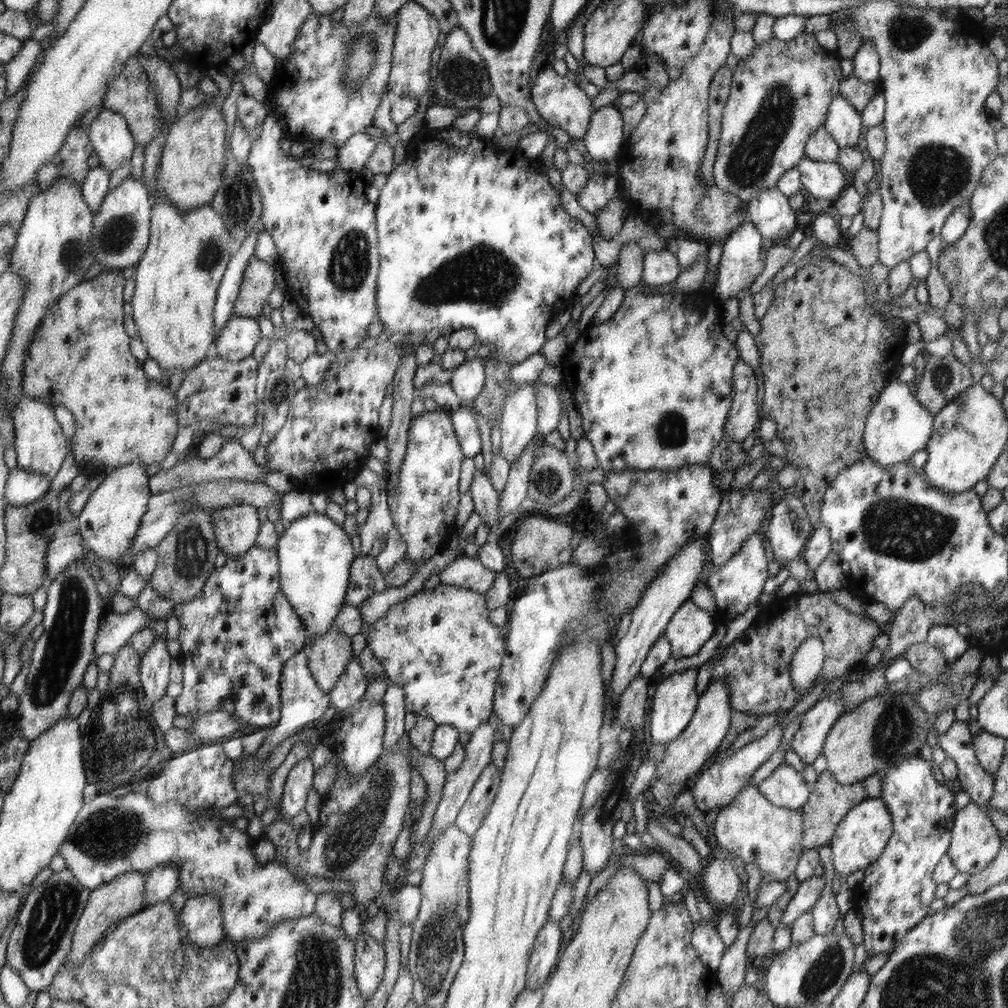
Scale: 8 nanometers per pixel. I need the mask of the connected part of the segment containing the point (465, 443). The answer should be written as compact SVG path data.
M461 407L452 413L452 423L455 424L455 434L464 455L474 459L483 450L483 440L479 434L478 420L471 410Z

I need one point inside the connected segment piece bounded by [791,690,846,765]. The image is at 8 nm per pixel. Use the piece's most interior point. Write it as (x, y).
(807, 742)

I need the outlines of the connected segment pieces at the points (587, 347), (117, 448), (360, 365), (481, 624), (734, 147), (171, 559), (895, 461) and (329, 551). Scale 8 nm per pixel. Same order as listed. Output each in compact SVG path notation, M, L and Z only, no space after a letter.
M638 282L634 288L624 289L624 298L616 314L608 322L592 323L589 329L585 330L577 338L577 342L571 348L571 354L578 361L576 371L570 376L570 390L574 398L575 407L579 410L582 418L584 438L591 445L599 460L599 469L606 473L625 472L628 470L676 470L684 467L707 464L714 448L723 439L724 424L726 423L728 412L730 411L732 395L732 374L734 364L738 360L738 347L735 342L724 336L722 332L722 320L720 320L720 304L706 304L702 302L702 310L696 306L696 300L688 296L690 300L684 302L684 294L680 292L668 292L659 294L654 290L648 293L644 283Z
M103 271L64 293L50 306L51 310L37 328L27 360L24 360L21 392L54 406L64 406L74 415L76 432L72 438L72 454L82 475L94 476L134 461L146 466L162 463L166 454L173 450L172 444L179 430L178 397L166 380L150 380L142 370L142 361L138 362L130 352L132 338L124 330L122 310L124 282L122 272Z
M386 341L373 349L356 347L330 357L330 367L320 385L305 386L296 391L284 427L267 446L266 469L300 480L299 490L309 493L330 493L335 488L343 488L348 482L354 482L362 462L366 462L366 456L369 456L370 444L384 438L381 428L378 428L378 410L386 396L386 386L395 378L400 364L403 364L403 356L400 344Z
M440 584L396 603L388 614L370 624L372 630L367 646L382 662L389 681L402 686L406 710L416 715L430 715L437 725L449 724L458 732L471 734L492 716L494 690L505 657L502 652L507 650L507 646L502 640L502 630L490 622L490 613L486 595L459 586Z
M808 32L800 33L794 40L790 40L789 42L784 42L772 36L769 42L757 44L753 52L745 60L738 62L733 70L731 95L728 96L725 108L723 109L719 138L720 145L718 145L718 152L713 166L713 180L721 190L727 191L729 194L738 196L738 198L748 202L756 193L759 193L760 190L775 188L778 185L779 178L782 177L787 170L794 169L800 164L806 157L805 146L806 142L808 142L808 138L810 138L810 134L816 132L820 126L823 126L827 120L828 109L831 106L831 102L835 96L840 94L839 90L842 88L842 80L844 78L844 76L842 76L842 70L840 70L840 62L841 58L838 58L834 52L828 52L826 48L822 48L822 46L816 42L816 38L812 36L812 33L808 34Z
M208 510L190 511L180 517L175 529L156 547L158 562L149 583L162 597L168 597L174 606L196 598L214 570L219 550L213 529L213 520Z
M897 377L888 382L879 401L875 402L866 423L867 456L885 468L899 466L918 451L926 450L934 433L935 416L915 398L912 384L904 383Z
M310 513L286 527L275 546L279 553L279 581L282 583L283 593L295 607L303 624L308 627L312 640L318 639L334 626L335 618L346 604L347 588L351 582L350 564L356 558L352 545L350 536L342 530L342 526L338 526L334 520L326 516L326 513Z

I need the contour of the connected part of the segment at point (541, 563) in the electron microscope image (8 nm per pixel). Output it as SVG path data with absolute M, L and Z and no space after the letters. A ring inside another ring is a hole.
M523 517L512 540L512 560L522 578L540 574L548 560L570 546L572 528L556 518Z

